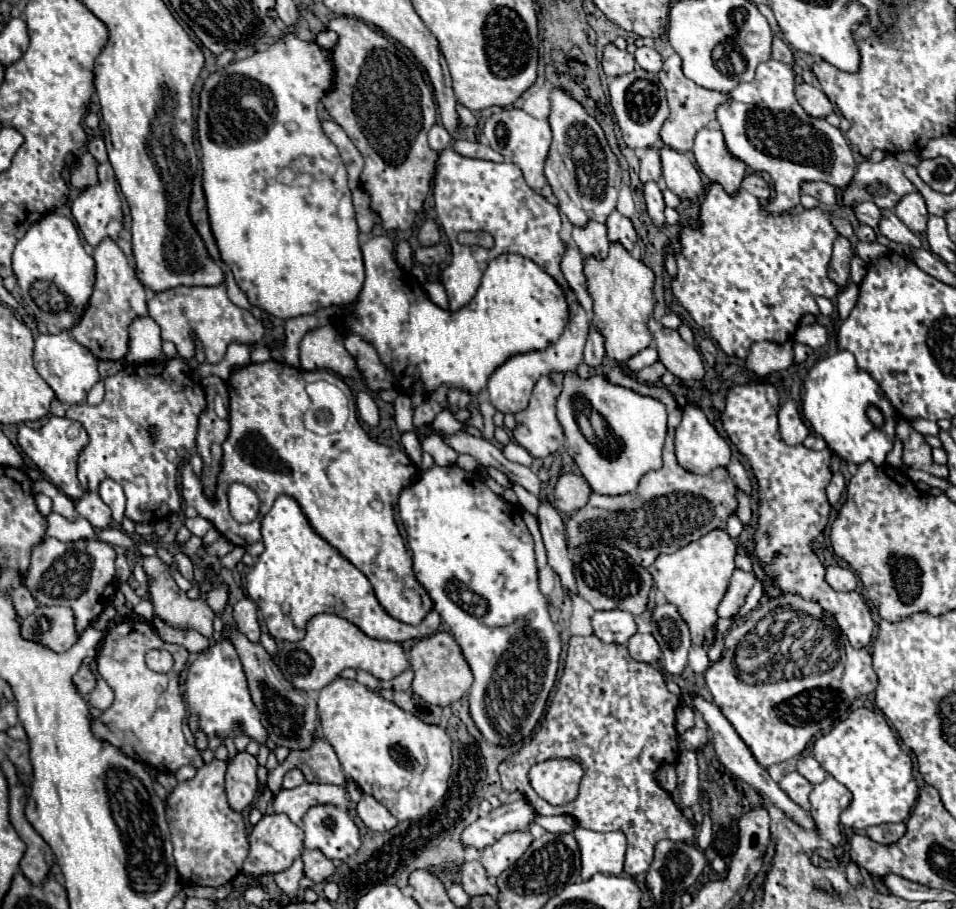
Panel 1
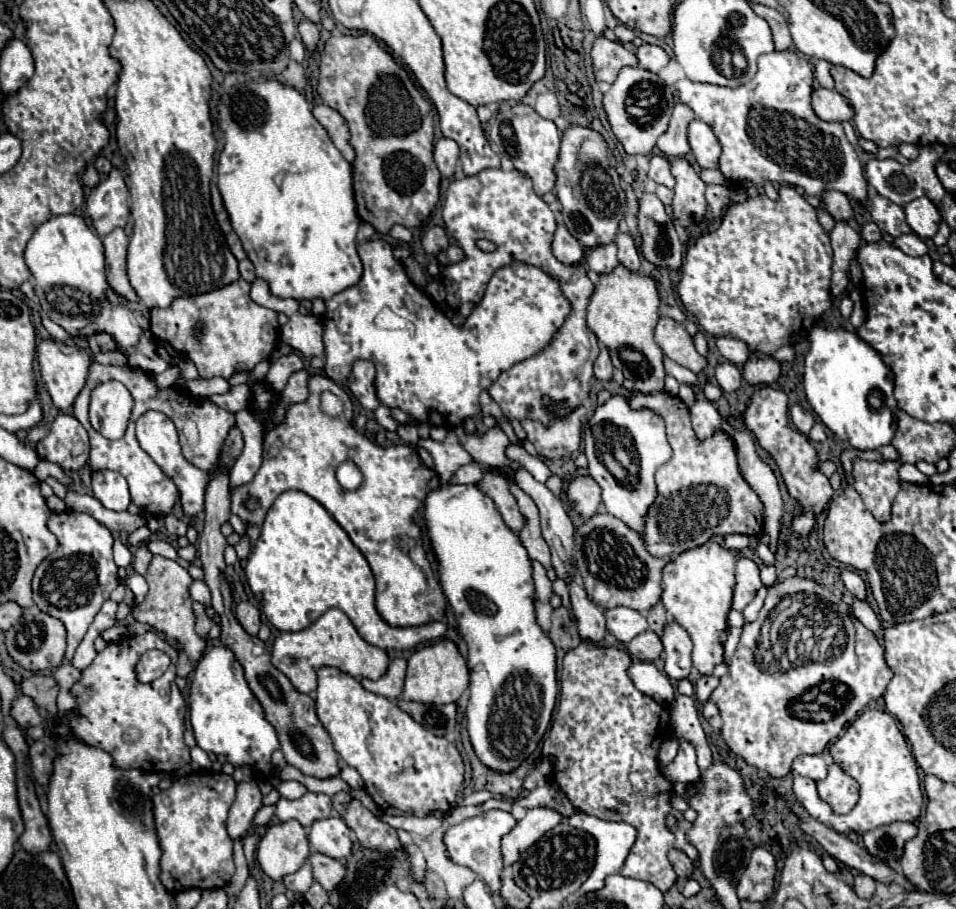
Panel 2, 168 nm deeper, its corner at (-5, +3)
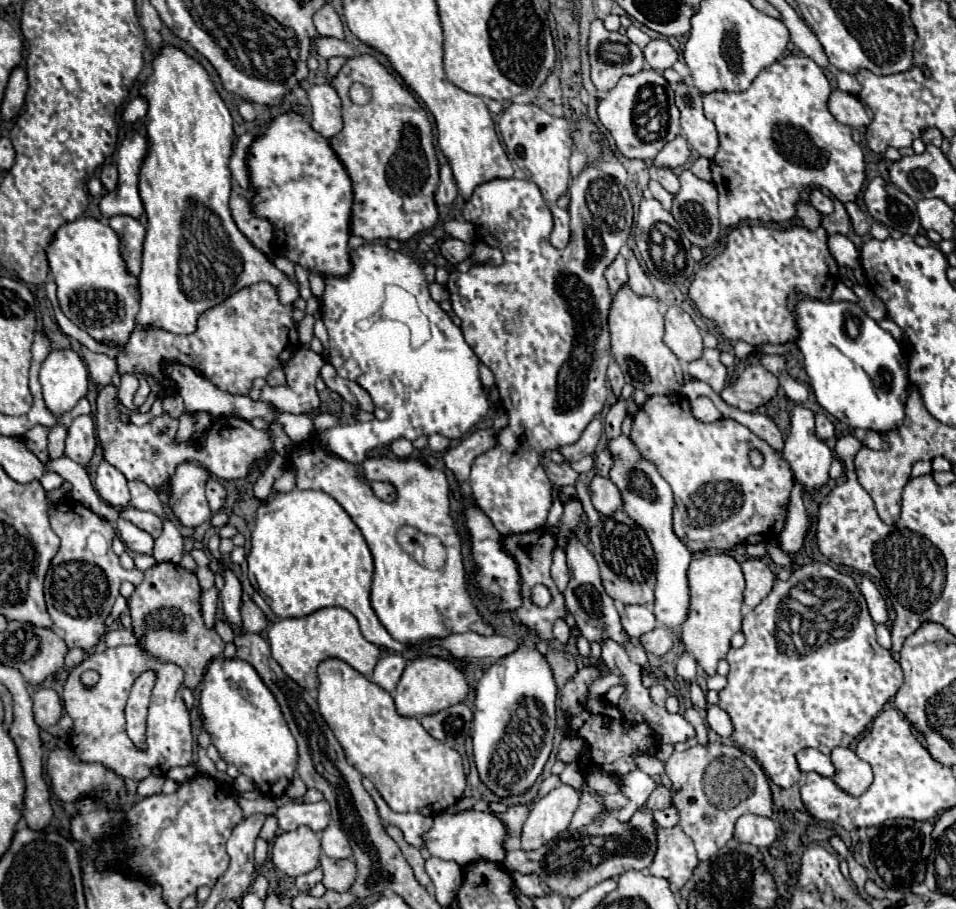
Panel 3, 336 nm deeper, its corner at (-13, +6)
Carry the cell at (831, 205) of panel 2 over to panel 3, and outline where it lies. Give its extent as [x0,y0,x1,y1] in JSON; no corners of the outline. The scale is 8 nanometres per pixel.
[845,202,871,236]

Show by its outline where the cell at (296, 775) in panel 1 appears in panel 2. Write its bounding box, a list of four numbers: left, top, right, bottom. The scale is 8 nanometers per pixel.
[277,781,307,799]

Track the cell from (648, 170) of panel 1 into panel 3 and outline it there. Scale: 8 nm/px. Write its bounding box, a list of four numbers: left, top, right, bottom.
[655,168,679,194]

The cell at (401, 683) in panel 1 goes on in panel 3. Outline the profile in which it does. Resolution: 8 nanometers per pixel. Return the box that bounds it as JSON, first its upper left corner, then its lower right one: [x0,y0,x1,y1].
[371,654,407,694]

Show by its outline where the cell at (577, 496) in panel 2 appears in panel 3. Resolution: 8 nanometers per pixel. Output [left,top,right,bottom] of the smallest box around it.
[589,476,623,516]

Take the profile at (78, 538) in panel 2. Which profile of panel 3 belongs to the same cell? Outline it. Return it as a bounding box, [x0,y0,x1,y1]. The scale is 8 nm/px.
[45,500,143,654]

